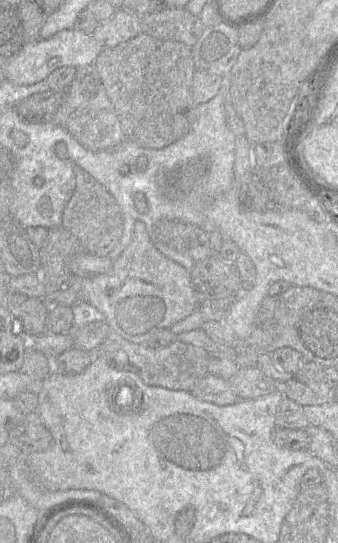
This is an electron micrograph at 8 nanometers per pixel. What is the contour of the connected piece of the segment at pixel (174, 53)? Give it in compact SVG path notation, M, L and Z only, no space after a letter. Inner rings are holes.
M140 33L139 35L131 38L130 40L122 42L116 46L104 47L95 59L93 65L99 73L99 76L106 89L107 95L115 109L121 127L127 139L133 141L135 144L143 148L160 149L172 144L188 132L190 124L193 120L193 111L196 106L191 92L193 76L196 71L195 63L192 57L191 47L178 41L161 40L152 37L146 33Z

